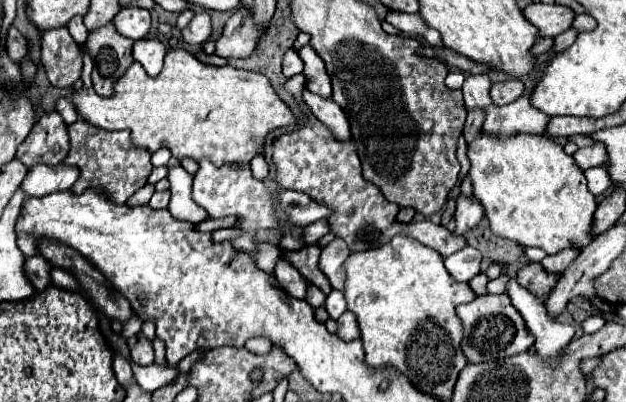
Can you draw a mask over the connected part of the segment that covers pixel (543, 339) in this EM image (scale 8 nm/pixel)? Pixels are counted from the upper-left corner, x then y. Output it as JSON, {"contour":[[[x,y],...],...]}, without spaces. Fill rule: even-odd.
{"contour":[[[509,279],[505,293],[509,295],[513,307],[525,319],[529,331],[535,335],[535,349],[539,351],[539,355],[543,359],[553,359],[561,355],[567,343],[573,339],[575,329],[571,325],[553,321],[547,315],[545,305],[535,295],[531,295],[531,291],[521,287],[515,279]]]}

